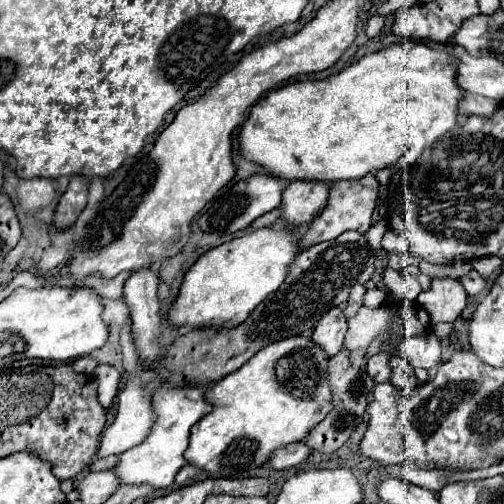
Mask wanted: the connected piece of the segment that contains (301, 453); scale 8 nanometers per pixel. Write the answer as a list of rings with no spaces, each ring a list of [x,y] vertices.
[[[289,443],[271,455],[271,459],[267,461],[267,467],[271,467],[271,469],[297,467],[299,463],[303,463],[309,457],[309,453],[311,453],[311,449],[305,443]]]

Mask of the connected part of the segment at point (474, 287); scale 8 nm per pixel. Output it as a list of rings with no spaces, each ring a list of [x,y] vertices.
[[[473,269],[473,271],[469,271],[467,275],[461,277],[461,283],[463,283],[463,287],[465,287],[465,291],[467,291],[469,295],[477,295],[477,293],[483,291],[487,279],[485,279],[483,275],[479,275],[479,273]]]

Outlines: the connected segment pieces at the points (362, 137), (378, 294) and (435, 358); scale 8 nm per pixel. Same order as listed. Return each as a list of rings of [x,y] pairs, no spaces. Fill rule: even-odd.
[[[401,41],[401,43],[393,43],[383,51],[365,55],[363,59],[359,59],[357,63],[353,63],[351,67],[347,67],[345,71],[341,71],[339,75],[331,75],[323,81],[295,81],[289,83],[285,87],[273,89],[269,91],[259,103],[255,103],[255,107],[249,113],[249,119],[245,121],[239,137],[241,137],[241,155],[253,163],[259,163],[263,167],[267,167],[271,171],[271,175],[277,175],[281,179],[317,179],[317,181],[341,181],[341,179],[361,179],[367,173],[375,173],[379,169],[385,169],[389,165],[393,165],[395,161],[399,161],[407,151],[415,149],[415,155],[419,157],[425,149],[431,149],[435,145],[437,139],[441,139],[445,133],[449,133],[451,129],[457,127],[457,119],[459,119],[459,101],[463,99],[465,91],[457,85],[457,71],[455,71],[455,57],[443,49],[433,49],[425,43],[419,41]]]
[[[369,289],[365,295],[365,305],[367,307],[379,307],[379,305],[383,305],[385,299],[387,299],[387,293],[383,293],[381,289]]]
[[[431,335],[405,337],[399,345],[399,355],[403,355],[415,369],[435,369],[441,363],[441,341]]]

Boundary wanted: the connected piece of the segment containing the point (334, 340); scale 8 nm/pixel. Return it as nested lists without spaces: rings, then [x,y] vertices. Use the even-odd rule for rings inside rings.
[[[333,307],[317,323],[317,327],[313,331],[313,341],[325,349],[327,357],[333,357],[343,347],[345,331],[347,331],[347,319],[339,307]]]

